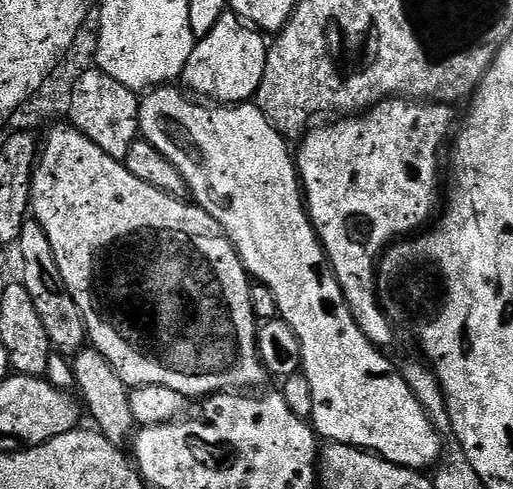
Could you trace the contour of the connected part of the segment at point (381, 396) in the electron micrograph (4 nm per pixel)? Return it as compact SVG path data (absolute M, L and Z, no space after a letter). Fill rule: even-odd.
M170 83L159 85L151 88L139 100L141 136L148 143L152 143L152 147L156 147L156 151L160 151L160 155L164 155L164 159L168 159L168 163L172 163L172 167L176 167L176 171L182 176L183 186L188 190L188 193L190 189L191 195L194 196L191 197L193 204L201 207L208 215L212 215L212 219L216 219L216 223L220 223L227 239L232 243L232 247L242 260L242 266L244 266L246 272L257 284L259 281L260 284L266 285L267 291L274 296L274 305L278 308L277 316L286 321L288 327L296 333L296 339L300 341L300 355L302 356L301 372L306 375L308 384L312 389L312 428L315 434L330 443L338 442L354 445L358 449L369 450L373 454L378 454L384 460L390 461L392 464L402 465L404 468L426 471L429 465L435 464L434 466L437 466L444 453L443 438L440 436L439 430L432 427L424 407L418 402L416 395L412 395L408 383L404 383L404 379L397 371L395 362L393 360L390 362L382 354L385 352L379 346L374 345L360 331L360 327L344 299L342 288L334 274L334 268L331 267L329 259L326 258L326 252L322 250L322 242L318 239L318 233L310 222L310 214L306 212L304 194L298 179L298 167L295 158L292 156L292 149L286 146L289 145L287 138L283 137L281 132L267 121L264 114L259 111L257 104L235 103L225 107L215 107L213 104L203 103L201 100L187 95L181 88L178 88L179 90L174 88L178 87Z

